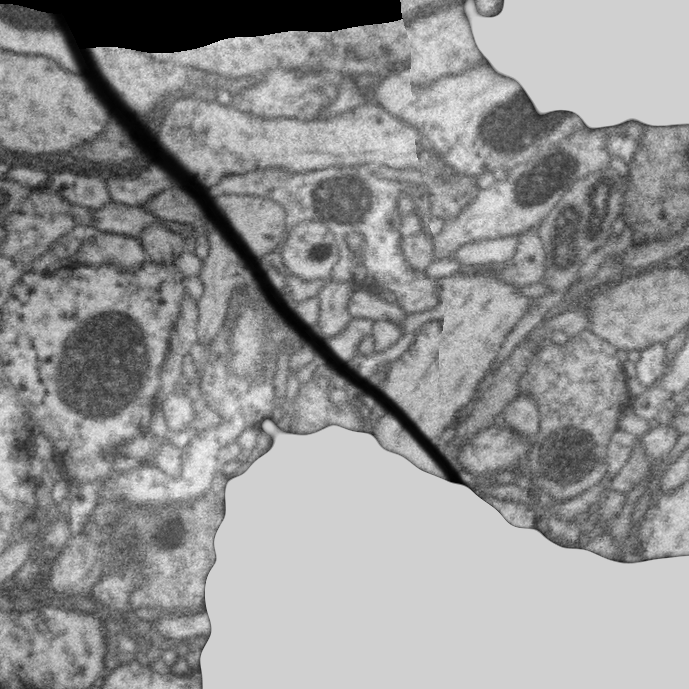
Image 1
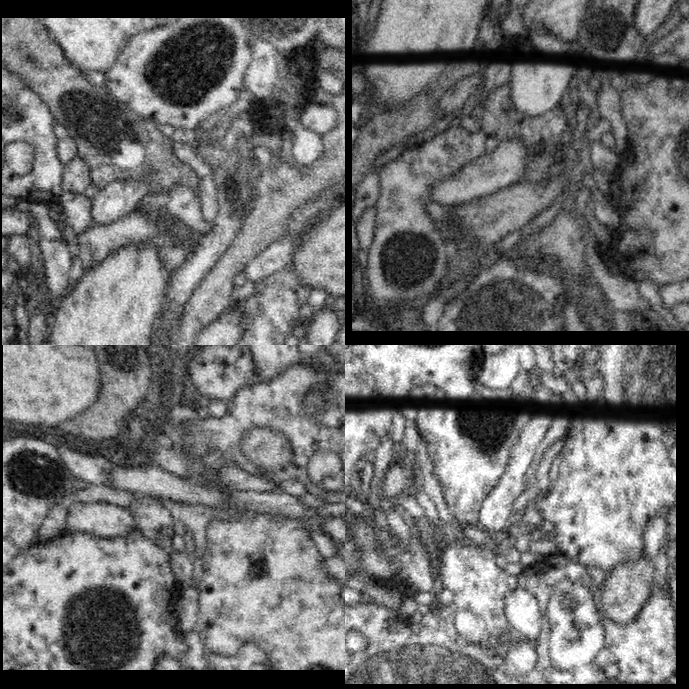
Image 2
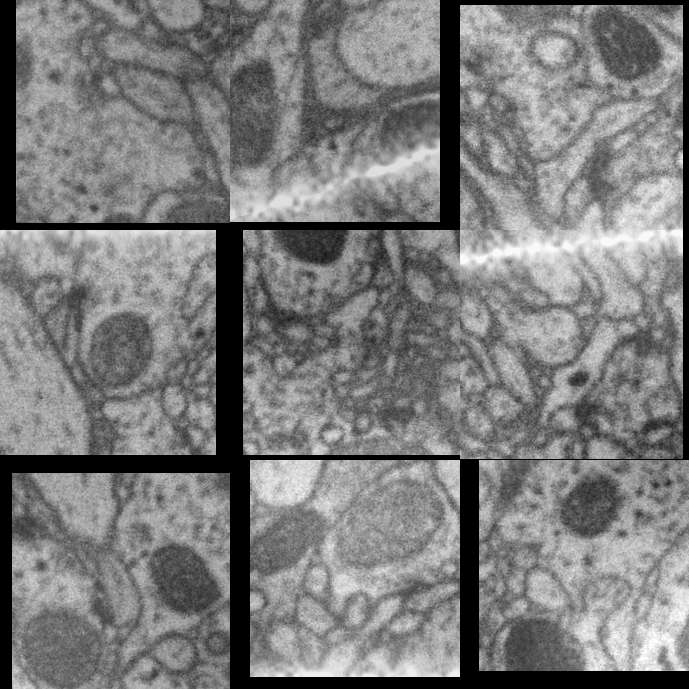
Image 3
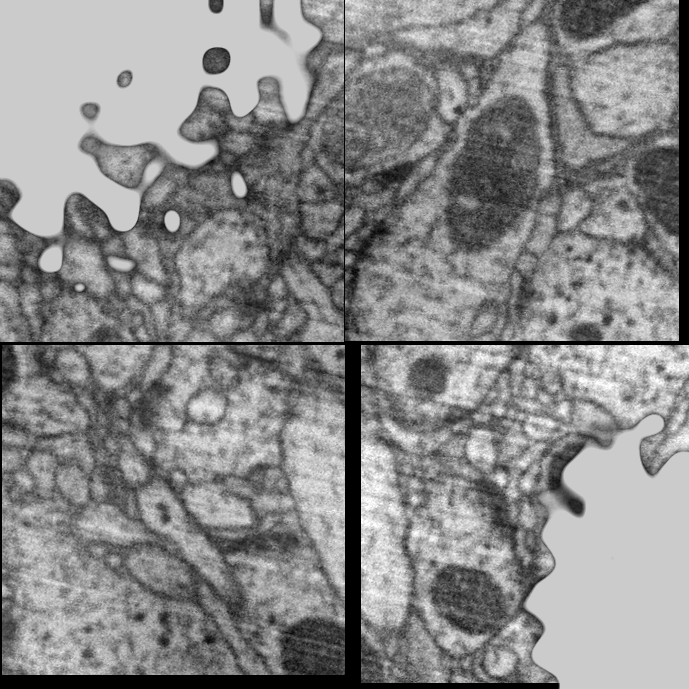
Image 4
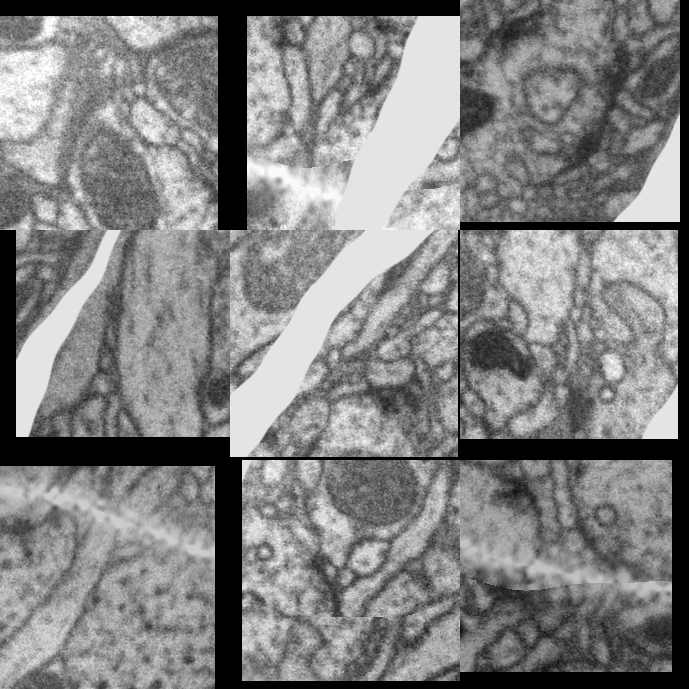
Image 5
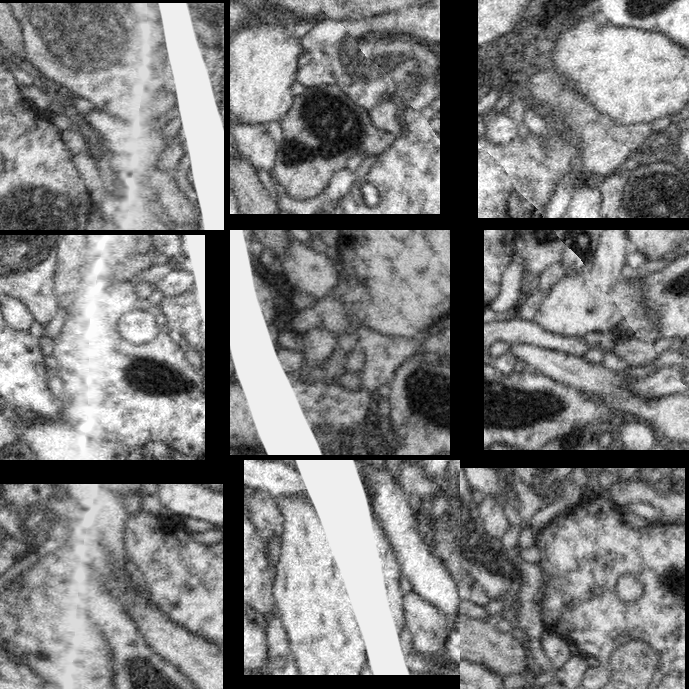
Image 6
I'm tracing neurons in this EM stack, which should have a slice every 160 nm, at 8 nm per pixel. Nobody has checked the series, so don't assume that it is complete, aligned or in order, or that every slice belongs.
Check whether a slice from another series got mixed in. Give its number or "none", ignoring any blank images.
none

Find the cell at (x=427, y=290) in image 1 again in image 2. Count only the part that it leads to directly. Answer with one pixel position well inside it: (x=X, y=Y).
(x=320, y=408)

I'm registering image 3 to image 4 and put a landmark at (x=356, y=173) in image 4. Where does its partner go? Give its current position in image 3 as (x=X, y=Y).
(x=373, y=579)

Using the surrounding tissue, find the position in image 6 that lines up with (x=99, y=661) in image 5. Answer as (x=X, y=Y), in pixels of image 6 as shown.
(x=95, y=664)

